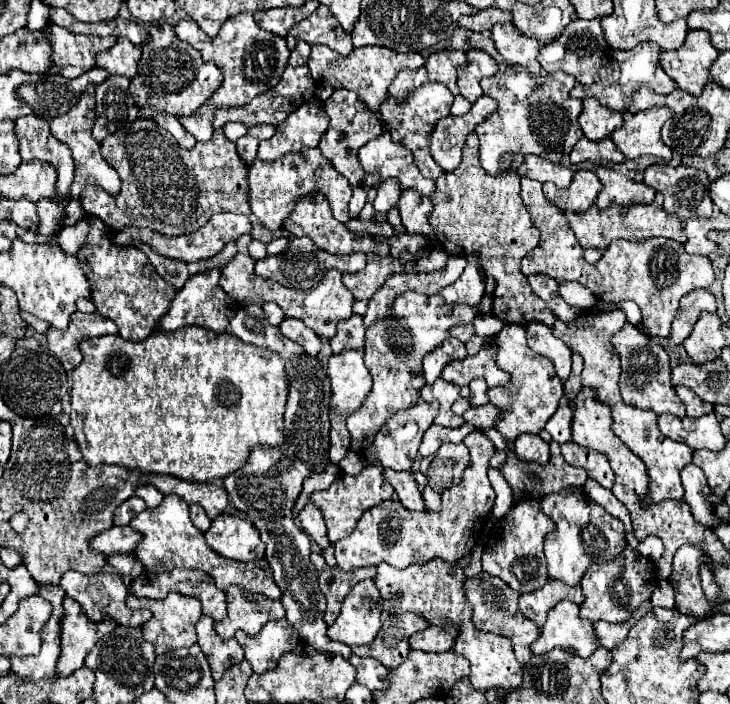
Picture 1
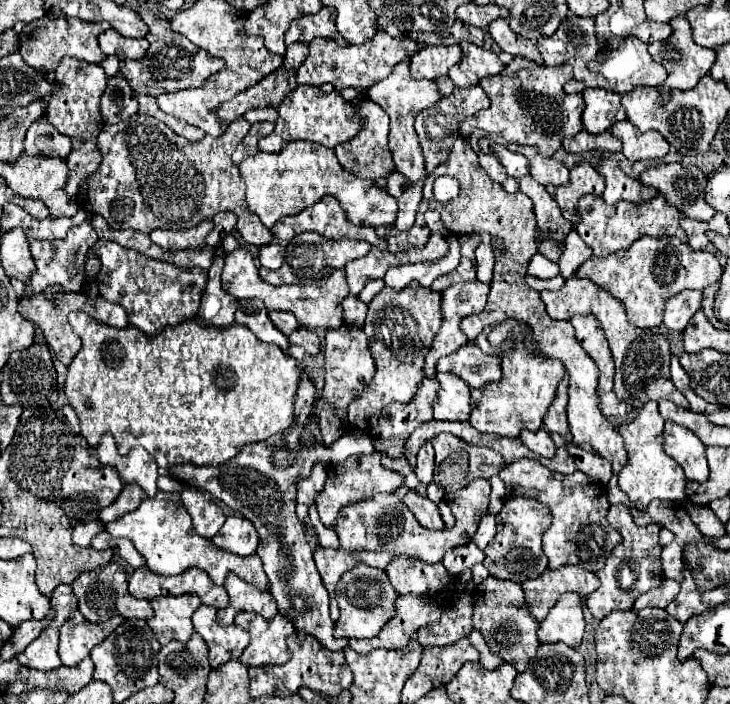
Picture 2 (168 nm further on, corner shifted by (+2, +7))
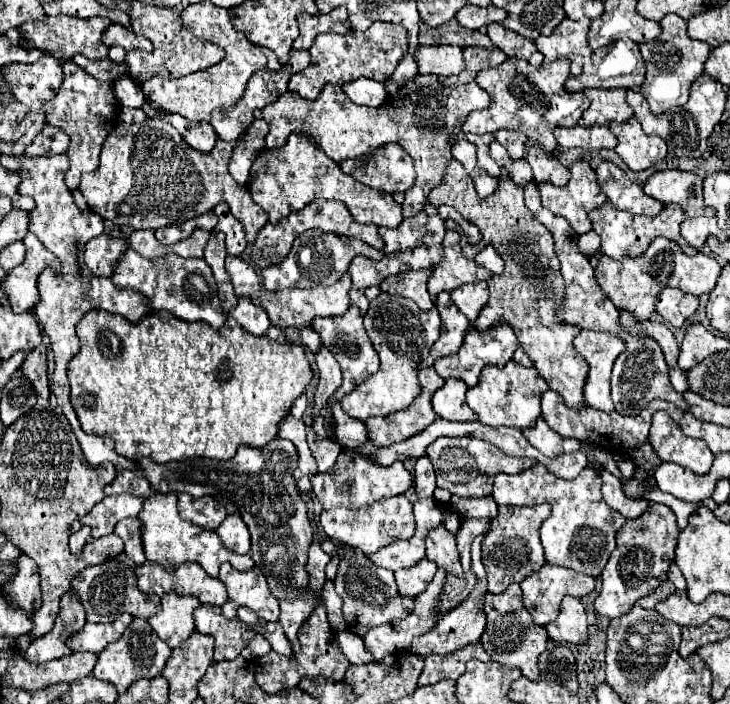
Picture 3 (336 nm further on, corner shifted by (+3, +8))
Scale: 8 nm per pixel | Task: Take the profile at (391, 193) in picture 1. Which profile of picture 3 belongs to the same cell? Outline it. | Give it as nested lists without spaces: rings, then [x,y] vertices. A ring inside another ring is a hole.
[[[477,82],[459,86],[425,86],[407,100],[387,100],[377,108],[353,104],[341,90],[341,86],[325,84],[317,100],[305,100],[295,92],[285,92],[275,104],[263,108],[263,118],[269,124],[267,148],[281,148],[291,132],[313,138],[329,158],[341,162],[345,158],[357,158],[379,148],[387,142],[401,144],[413,158],[417,180],[403,200],[403,218],[415,216],[423,210],[423,202],[429,190],[445,176],[445,164],[451,160],[451,144],[457,138],[467,114],[479,108],[489,108],[489,94],[479,88]]]

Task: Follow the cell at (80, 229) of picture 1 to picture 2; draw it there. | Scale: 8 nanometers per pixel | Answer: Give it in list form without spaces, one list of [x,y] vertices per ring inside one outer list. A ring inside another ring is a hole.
[[[84,221],[78,227],[72,227],[64,239],[58,239],[58,247],[50,241],[30,239],[28,245],[30,245],[30,253],[32,253],[32,259],[36,263],[36,269],[30,275],[30,279],[26,281],[26,287],[24,287],[24,293],[22,293],[20,299],[24,299],[24,297],[30,299],[32,295],[42,293],[50,285],[60,285],[66,291],[80,291],[84,281],[86,281],[86,275],[84,275],[86,253],[96,241],[98,241],[98,235],[94,233],[94,227],[90,225],[90,221]]]

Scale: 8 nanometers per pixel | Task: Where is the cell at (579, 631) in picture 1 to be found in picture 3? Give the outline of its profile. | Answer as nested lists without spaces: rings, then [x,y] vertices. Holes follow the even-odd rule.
[[[565,596],[557,620],[549,622],[547,634],[559,644],[583,644],[587,640],[587,618],[579,598]]]

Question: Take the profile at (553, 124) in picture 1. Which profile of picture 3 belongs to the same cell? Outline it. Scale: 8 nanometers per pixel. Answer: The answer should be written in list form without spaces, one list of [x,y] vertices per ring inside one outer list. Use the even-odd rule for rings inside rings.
[[[509,58],[501,66],[481,70],[477,74],[477,84],[489,92],[491,106],[481,112],[471,112],[465,120],[465,124],[459,130],[457,142],[453,144],[453,156],[465,166],[469,172],[475,188],[479,194],[487,196],[495,190],[497,178],[491,178],[488,172],[481,169],[477,164],[476,147],[467,142],[467,134],[485,134],[485,132],[497,132],[503,128],[521,130],[525,136],[535,140],[539,148],[545,152],[553,152],[557,148],[553,128],[557,126],[577,126],[583,112],[589,108],[589,98],[583,92],[567,92],[565,80],[569,78],[569,60],[555,60],[549,64],[543,64],[539,68],[529,66],[529,62],[519,58]]]

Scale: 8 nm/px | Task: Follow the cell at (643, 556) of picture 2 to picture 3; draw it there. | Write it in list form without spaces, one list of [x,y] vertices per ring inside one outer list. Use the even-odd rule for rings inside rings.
[[[651,504],[647,512],[643,512],[635,520],[627,520],[617,532],[617,548],[611,552],[607,568],[601,572],[603,588],[593,602],[597,614],[605,618],[617,618],[627,614],[633,604],[651,594],[661,582],[667,580],[667,570],[671,560],[675,558],[679,528],[675,514],[665,504]]]

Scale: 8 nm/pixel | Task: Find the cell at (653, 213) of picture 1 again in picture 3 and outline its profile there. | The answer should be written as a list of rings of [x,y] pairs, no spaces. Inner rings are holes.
[[[605,202],[603,206],[589,212],[589,220],[593,224],[593,230],[601,236],[601,252],[611,256],[613,260],[623,258],[623,254],[629,254],[629,256],[643,254],[645,248],[649,246],[649,242],[655,240],[657,236],[677,242],[683,248],[683,252],[689,256],[697,254],[697,250],[691,244],[687,244],[687,240],[679,234],[679,224],[685,220],[685,214],[677,204],[663,206],[661,214],[657,214],[657,216],[637,216],[637,214],[629,214],[629,212],[619,212],[611,206],[611,202]]]

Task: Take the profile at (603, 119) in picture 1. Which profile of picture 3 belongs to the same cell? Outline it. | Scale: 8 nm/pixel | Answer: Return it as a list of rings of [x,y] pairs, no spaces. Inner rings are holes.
[[[589,88],[583,90],[587,98],[591,98],[591,106],[583,112],[583,126],[609,124],[609,122],[625,122],[633,116],[631,106],[625,102],[625,90],[601,90]]]

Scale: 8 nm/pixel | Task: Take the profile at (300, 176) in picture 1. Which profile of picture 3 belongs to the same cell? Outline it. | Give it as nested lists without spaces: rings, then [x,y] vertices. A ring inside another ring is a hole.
[[[301,134],[289,136],[289,140],[283,148],[263,150],[251,166],[247,188],[251,192],[253,202],[257,202],[265,210],[265,214],[269,216],[269,222],[273,222],[273,224],[279,218],[305,208],[309,202],[313,202],[317,198],[343,202],[349,208],[355,222],[359,222],[359,224],[397,228],[399,222],[403,220],[401,206],[393,200],[391,194],[369,188],[369,186],[361,184],[359,180],[355,180],[353,176],[343,174],[339,164],[335,160],[329,160],[329,156],[325,156],[325,152],[321,152],[321,146],[317,146],[313,140],[309,140]]]

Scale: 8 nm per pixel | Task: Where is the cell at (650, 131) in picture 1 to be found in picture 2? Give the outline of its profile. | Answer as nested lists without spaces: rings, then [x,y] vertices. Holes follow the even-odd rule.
[[[630,121],[616,123],[610,133],[622,141],[622,153],[628,157],[628,161],[662,159],[670,147],[658,131],[640,133]]]

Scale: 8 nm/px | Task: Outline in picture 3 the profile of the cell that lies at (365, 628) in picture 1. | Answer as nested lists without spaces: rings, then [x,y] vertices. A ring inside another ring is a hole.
[[[359,550],[355,552],[355,556],[341,560],[335,576],[335,590],[343,598],[343,616],[347,622],[347,632],[357,636],[365,636],[369,630],[381,624],[403,620],[413,610],[413,598],[399,594],[393,572],[371,564]]]

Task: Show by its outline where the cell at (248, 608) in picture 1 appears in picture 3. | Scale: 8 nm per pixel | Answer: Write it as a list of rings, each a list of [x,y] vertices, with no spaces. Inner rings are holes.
[[[225,562],[225,564],[221,564],[219,580],[225,584],[227,594],[229,594],[229,598],[223,606],[225,618],[229,618],[229,620],[235,618],[235,612],[241,606],[255,610],[255,614],[267,622],[279,618],[279,604],[269,594],[267,580],[259,568],[239,572],[229,562]]]

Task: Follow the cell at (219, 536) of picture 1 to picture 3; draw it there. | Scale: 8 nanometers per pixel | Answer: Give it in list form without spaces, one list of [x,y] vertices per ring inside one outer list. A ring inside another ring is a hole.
[[[227,516],[215,532],[227,550],[231,550],[235,554],[247,554],[249,552],[251,536],[249,536],[249,528],[241,520],[241,516]]]

